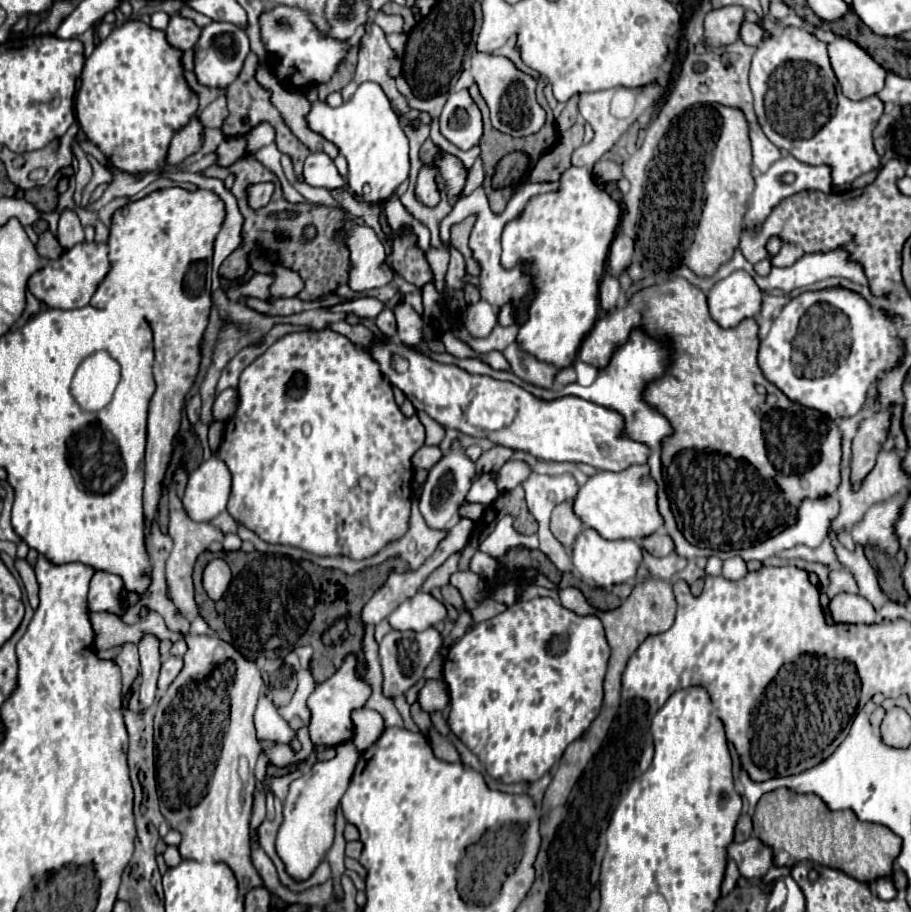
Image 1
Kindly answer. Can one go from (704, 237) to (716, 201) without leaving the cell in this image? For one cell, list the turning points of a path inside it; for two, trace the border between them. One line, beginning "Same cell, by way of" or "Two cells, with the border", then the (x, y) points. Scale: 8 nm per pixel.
Same cell, by way of (708, 219)

